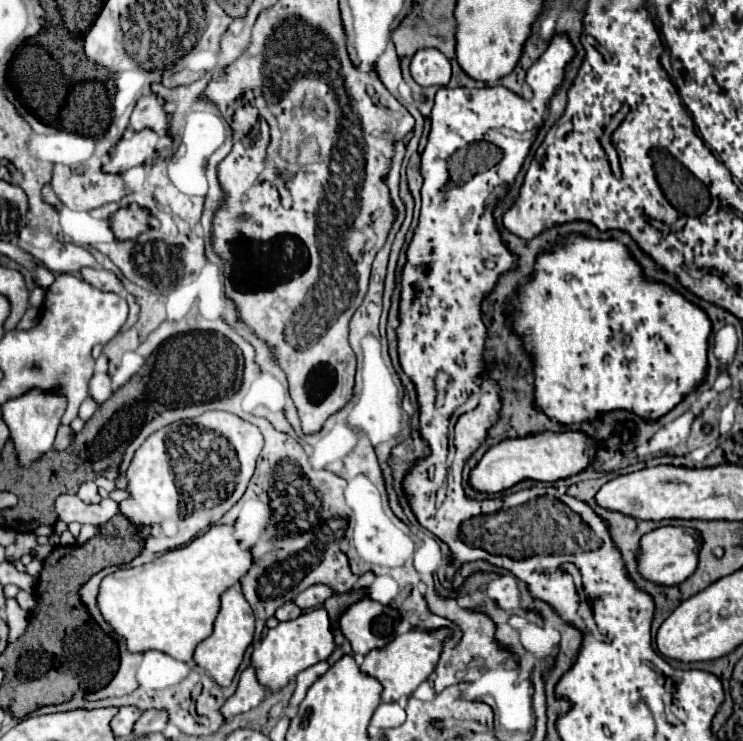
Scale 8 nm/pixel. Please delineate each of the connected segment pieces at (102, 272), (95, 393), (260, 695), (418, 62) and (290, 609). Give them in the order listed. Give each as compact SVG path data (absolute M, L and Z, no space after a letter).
M81 268L81 276L85 282L89 282L95 288L101 288L105 292L123 292L121 278L105 268Z
M95 372L89 382L89 394L97 400L97 404L103 404L111 394L111 374L109 372Z
M249 666L249 668L245 668L241 672L237 692L225 702L221 712L223 712L225 718L241 714L241 712L247 712L247 710L259 706L259 702L263 702L267 696L269 696L269 688L265 688L259 682L259 678L255 674L255 668Z
M435 48L419 50L411 60L411 76L419 86L447 86L451 80L449 60Z
M289 600L289 602L285 602L283 606L279 606L279 608L277 608L275 616L277 616L277 620L281 620L281 622L283 622L283 620L297 618L301 612L303 612L303 610L301 610L301 608L299 608L295 602L291 602L291 600Z

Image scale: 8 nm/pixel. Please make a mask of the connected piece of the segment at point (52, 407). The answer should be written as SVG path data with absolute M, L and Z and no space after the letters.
M33 386L27 392L23 392L21 396L9 398L3 404L3 416L5 416L5 422L11 430L11 440L15 442L19 464L29 464L53 448L53 438L55 438L57 428L61 424L61 416L65 412L65 406L67 406L67 398L59 386L51 388L51 390L43 390L43 388Z

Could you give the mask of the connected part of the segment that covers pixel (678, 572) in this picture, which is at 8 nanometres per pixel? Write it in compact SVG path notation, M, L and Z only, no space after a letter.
M661 526L661 528L655 528L651 532L647 532L643 538L641 538L641 556L639 556L639 572L657 582L657 584L679 584L683 582L685 578L689 578L695 568L697 568L697 562L699 562L699 550L701 550L701 544L699 544L699 538L697 534L691 534L691 532L685 532L683 526Z

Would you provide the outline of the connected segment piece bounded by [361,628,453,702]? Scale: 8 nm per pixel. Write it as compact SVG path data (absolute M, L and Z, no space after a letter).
M437 628L437 630L411 630L407 634L397 636L393 642L389 642L381 650L373 650L365 656L365 662L361 664L361 670L375 676L383 684L383 702L397 702L401 698L409 698L413 690L425 682L435 670L445 638L451 638L451 628Z

